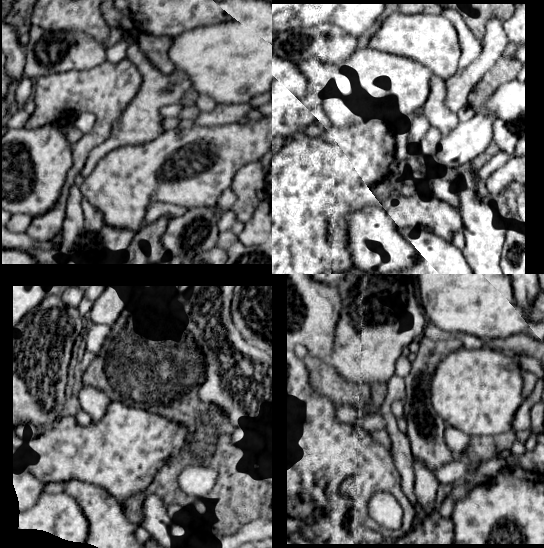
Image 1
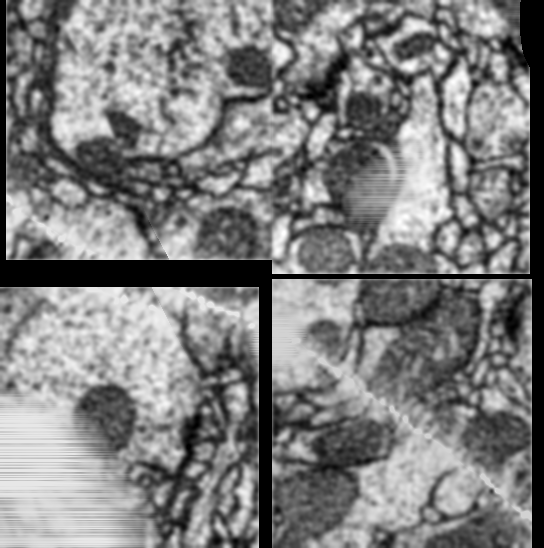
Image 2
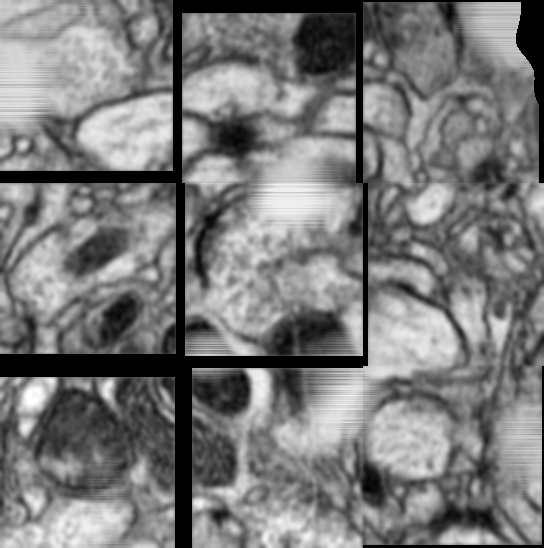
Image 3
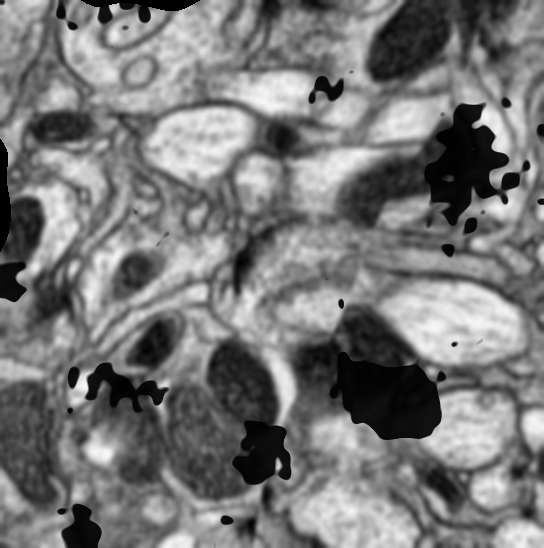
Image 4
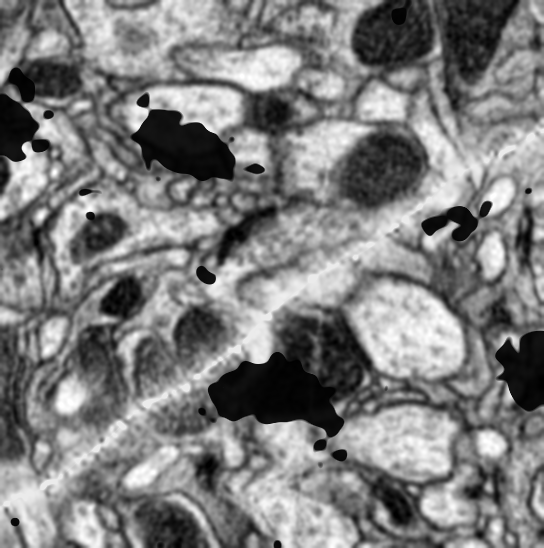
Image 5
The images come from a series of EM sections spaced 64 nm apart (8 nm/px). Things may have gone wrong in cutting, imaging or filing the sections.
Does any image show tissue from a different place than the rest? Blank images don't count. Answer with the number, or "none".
2

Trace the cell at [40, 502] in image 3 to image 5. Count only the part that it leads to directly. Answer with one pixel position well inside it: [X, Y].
[43, 449]

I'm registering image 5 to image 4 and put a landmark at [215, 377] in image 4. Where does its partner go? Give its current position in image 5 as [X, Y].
[183, 334]

